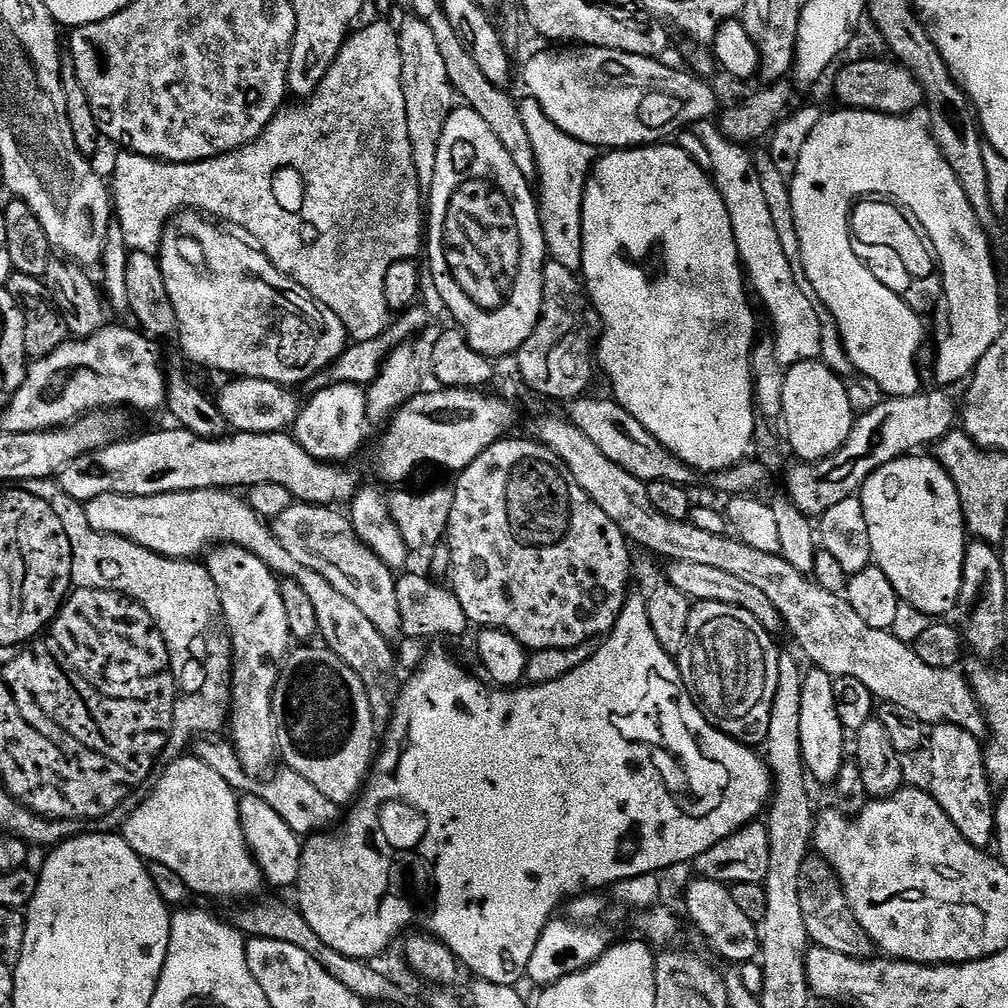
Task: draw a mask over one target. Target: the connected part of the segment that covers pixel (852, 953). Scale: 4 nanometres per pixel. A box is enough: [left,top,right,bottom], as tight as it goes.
[800,855,874,960]

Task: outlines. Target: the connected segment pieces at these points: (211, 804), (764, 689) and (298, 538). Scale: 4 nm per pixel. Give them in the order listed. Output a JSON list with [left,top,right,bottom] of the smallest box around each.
[[122,758,265,900],[678,601,781,746],[270,503,402,642]]

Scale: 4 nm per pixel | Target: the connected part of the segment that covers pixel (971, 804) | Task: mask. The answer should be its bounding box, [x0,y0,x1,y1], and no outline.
[928,724,996,849]

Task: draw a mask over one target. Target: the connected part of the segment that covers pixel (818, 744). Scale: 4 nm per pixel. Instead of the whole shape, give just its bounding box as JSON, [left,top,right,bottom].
[798,666,846,785]

